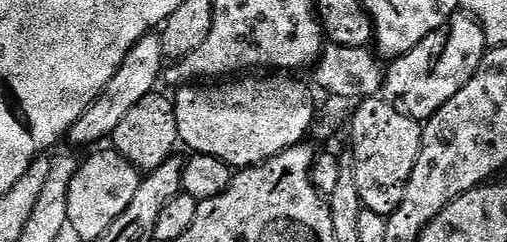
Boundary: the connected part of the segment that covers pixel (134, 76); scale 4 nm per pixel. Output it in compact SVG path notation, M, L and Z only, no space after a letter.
M150 32L144 38L140 38L135 48L131 48L131 52L123 60L111 84L107 84L107 88L93 101L91 108L87 108L87 112L83 112L79 120L75 120L67 135L68 141L73 141L77 146L94 145L93 147L101 144L96 142L101 142L104 138L106 141L115 132L115 128L119 128L119 120L123 120L123 116L127 116L127 112L131 112L131 108L135 108L135 104L143 100L143 96L154 93L158 89L157 81L159 83L162 81L166 62L160 33Z

